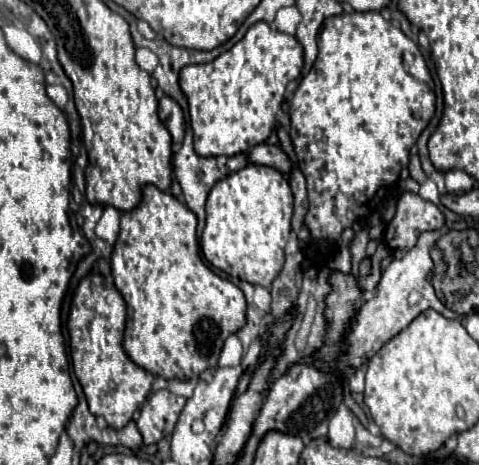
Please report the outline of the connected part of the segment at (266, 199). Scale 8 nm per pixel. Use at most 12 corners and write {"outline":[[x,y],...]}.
{"outline":[[249,163],[217,181],[205,259],[271,287],[285,263],[293,193]]}

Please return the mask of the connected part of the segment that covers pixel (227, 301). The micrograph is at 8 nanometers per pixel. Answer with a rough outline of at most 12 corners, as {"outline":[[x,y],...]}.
{"outline":[[145,185],[110,257],[125,353],[217,365],[245,297],[199,257],[197,217]]}

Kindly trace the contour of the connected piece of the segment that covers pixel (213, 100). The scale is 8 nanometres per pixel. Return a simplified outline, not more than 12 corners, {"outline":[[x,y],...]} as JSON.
{"outline":[[259,21],[179,73],[201,157],[275,129],[303,47]]}

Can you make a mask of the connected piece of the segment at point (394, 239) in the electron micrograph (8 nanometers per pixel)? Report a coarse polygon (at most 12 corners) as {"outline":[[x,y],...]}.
{"outline":[[403,193],[383,241],[407,251],[421,233],[441,229],[435,203]]}

